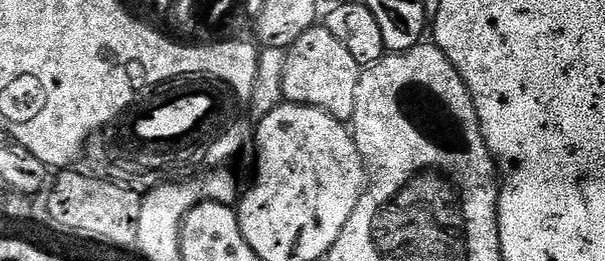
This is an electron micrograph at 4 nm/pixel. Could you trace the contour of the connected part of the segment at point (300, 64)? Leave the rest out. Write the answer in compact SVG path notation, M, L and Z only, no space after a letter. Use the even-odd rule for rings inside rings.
M322 26L306 30L302 38L292 43L286 52L286 70L282 70L284 100L289 104L305 104L326 110L334 118L351 121L354 97L358 95L358 82L362 66L342 47L342 42Z

